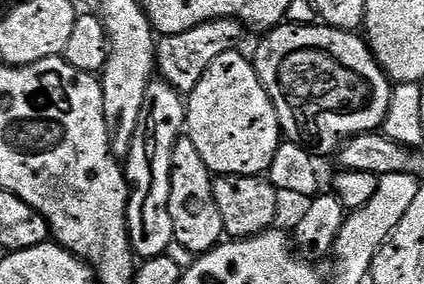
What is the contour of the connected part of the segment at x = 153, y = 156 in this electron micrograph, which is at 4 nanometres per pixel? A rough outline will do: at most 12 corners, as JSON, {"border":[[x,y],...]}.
{"border":[[151,82],[124,159],[130,250],[142,261],[174,241],[172,149],[186,103]]}

